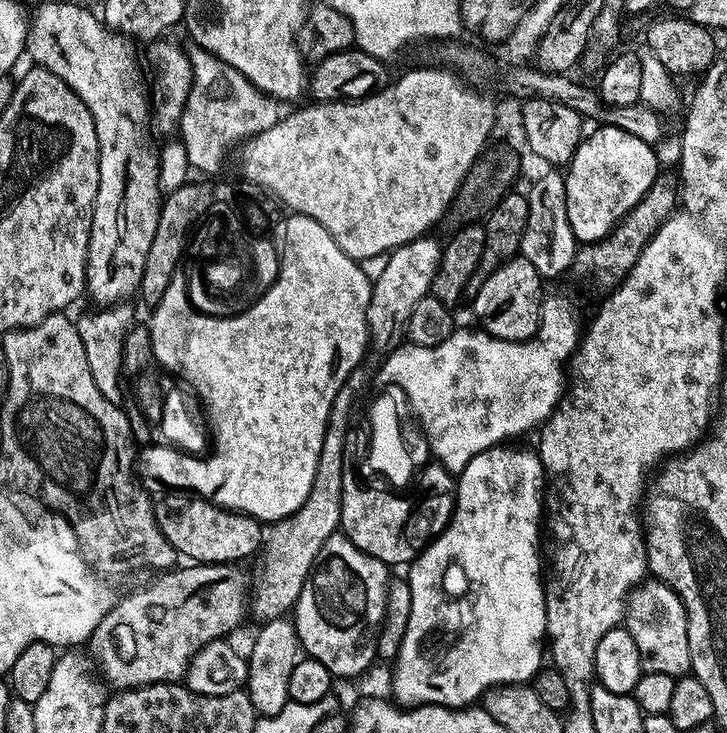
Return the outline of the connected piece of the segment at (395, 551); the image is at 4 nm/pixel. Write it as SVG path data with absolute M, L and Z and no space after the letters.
M352 454L345 455L344 465L342 466L342 514L340 515L340 528L342 529L343 535L347 536L350 542L354 542L354 546L358 546L358 550L362 550L366 554L370 554L374 558L378 558L382 563L395 566L395 564L404 564L403 566L411 565L412 561L436 539L437 536L440 536L444 533L444 528L452 520L452 511L456 509L456 480L454 479L453 473L447 472L441 464L435 462L429 462L425 466L424 472L428 475L428 484L424 484L420 488L420 492L416 492L412 497L407 500L404 497L404 494L397 494L392 490L384 490L388 492L375 492L372 488L363 488L362 485L356 481L356 460L352 457Z

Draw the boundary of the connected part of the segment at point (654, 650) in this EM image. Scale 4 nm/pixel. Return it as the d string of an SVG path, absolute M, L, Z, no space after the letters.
M655 578L643 581L626 605L626 627L634 638L640 655L640 666L650 674L670 674L677 678L692 670L688 615L676 592Z

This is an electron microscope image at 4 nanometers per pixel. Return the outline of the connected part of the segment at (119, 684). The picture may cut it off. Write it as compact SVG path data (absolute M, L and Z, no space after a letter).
M193 563L192 568L183 568L177 566L171 570L164 570L159 573L157 580L149 582L145 588L140 588L137 592L132 592L129 596L124 596L115 601L112 609L108 611L102 618L102 622L98 622L98 626L94 630L90 641L91 651L94 653L95 663L98 665L99 671L102 673L103 679L107 681L113 689L123 690L126 688L141 688L144 684L163 684L165 682L180 682L185 679L188 664L191 663L196 653L202 651L207 644L215 640L225 639L240 623L244 620L244 615L250 612L250 582L248 586L248 576L243 572L243 567L236 564L197 564Z

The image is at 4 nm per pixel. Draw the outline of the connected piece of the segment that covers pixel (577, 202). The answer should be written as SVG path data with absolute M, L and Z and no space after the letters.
M605 123L603 127L593 132L591 129L581 139L564 176L570 230L574 230L581 245L587 246L603 240L648 192L653 191L652 183L660 172L657 149L653 145L634 138L634 134L626 134L626 130L614 124Z

